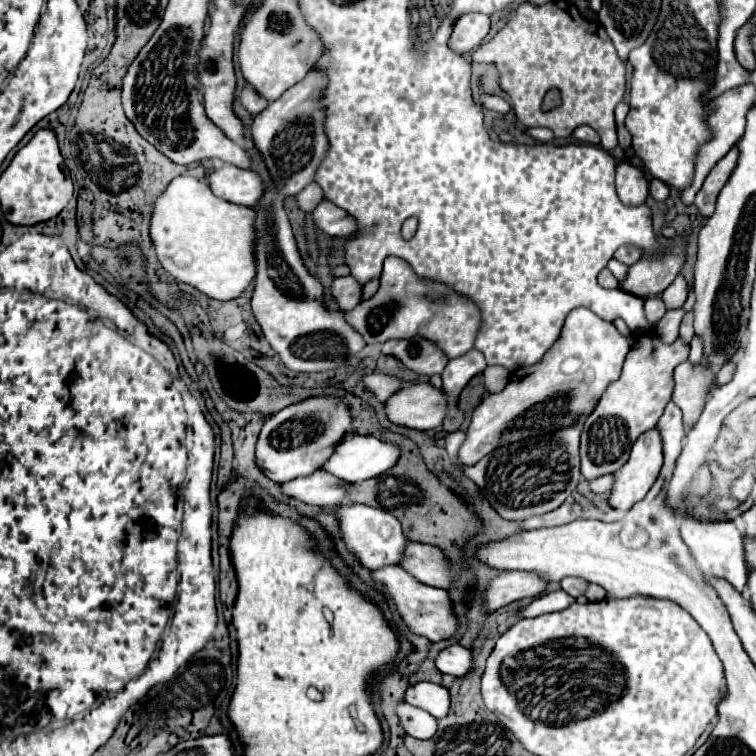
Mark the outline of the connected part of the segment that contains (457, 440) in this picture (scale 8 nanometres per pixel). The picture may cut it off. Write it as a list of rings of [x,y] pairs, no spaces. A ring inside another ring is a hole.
[[[460,430],[446,436],[446,450],[448,450],[448,456],[454,464],[456,464],[456,456],[458,456],[458,450],[460,450],[460,444],[464,442],[464,438],[466,438],[466,434]]]

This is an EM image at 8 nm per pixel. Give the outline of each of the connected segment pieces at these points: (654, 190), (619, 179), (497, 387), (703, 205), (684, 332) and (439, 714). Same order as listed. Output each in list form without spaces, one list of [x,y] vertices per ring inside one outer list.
[[[652,180],[650,182],[650,196],[656,202],[664,202],[668,198],[668,194],[670,194],[670,188],[664,182],[660,182],[660,180]]]
[[[620,164],[616,170],[616,192],[626,206],[640,206],[648,196],[648,180],[632,164]]]
[[[488,366],[484,370],[484,376],[486,376],[486,382],[484,382],[486,390],[488,392],[500,392],[508,382],[510,372],[506,368],[502,368],[502,366]]]
[[[732,146],[728,150],[726,156],[722,156],[714,168],[708,172],[702,188],[698,190],[696,194],[696,200],[694,204],[698,206],[698,210],[704,214],[704,216],[712,216],[714,208],[716,208],[716,198],[720,194],[720,190],[724,188],[724,184],[728,182],[728,178],[732,176],[736,164],[738,164],[738,158],[740,158],[740,150],[738,146]]]
[[[690,310],[690,312],[682,318],[682,324],[680,324],[680,336],[686,338],[686,342],[692,340],[692,336],[694,336],[694,310]]]
[[[418,682],[406,690],[406,702],[430,712],[434,718],[444,718],[450,712],[448,688],[432,682]]]

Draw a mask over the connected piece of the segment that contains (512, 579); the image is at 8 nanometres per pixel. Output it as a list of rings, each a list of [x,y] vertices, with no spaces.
[[[504,572],[504,574],[498,574],[490,586],[488,586],[488,592],[486,592],[486,602],[488,602],[488,608],[494,612],[510,602],[516,602],[516,600],[522,600],[522,598],[536,598],[536,596],[542,596],[548,588],[548,580],[540,578],[540,574],[536,572]]]

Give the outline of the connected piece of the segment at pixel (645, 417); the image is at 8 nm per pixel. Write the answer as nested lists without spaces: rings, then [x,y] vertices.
[[[656,334],[636,336],[636,346],[628,352],[628,356],[624,360],[622,376],[606,388],[598,406],[594,408],[594,412],[584,422],[582,438],[580,438],[580,460],[582,460],[582,474],[586,480],[616,472],[618,466],[628,460],[630,446],[636,440],[636,436],[658,424],[658,418],[662,416],[662,410],[672,396],[672,372],[680,362],[684,362],[688,358],[688,352],[690,352],[690,344],[686,344],[680,336],[672,344],[662,342]]]

